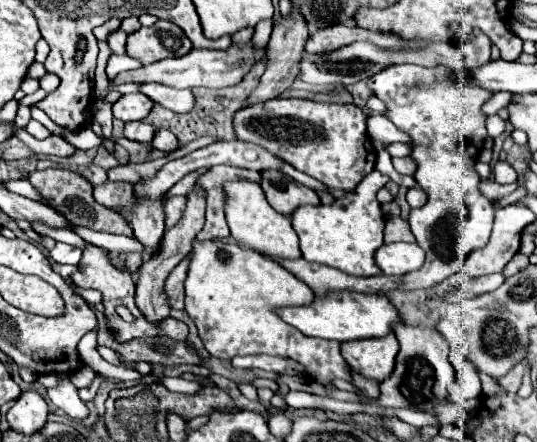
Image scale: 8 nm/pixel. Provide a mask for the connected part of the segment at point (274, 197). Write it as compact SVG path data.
M266 170L262 172L262 184L260 184L266 192L268 202L284 216L290 216L296 208L312 204L318 206L320 198L314 190L294 182L292 178L288 178L286 174L280 174L276 170Z

